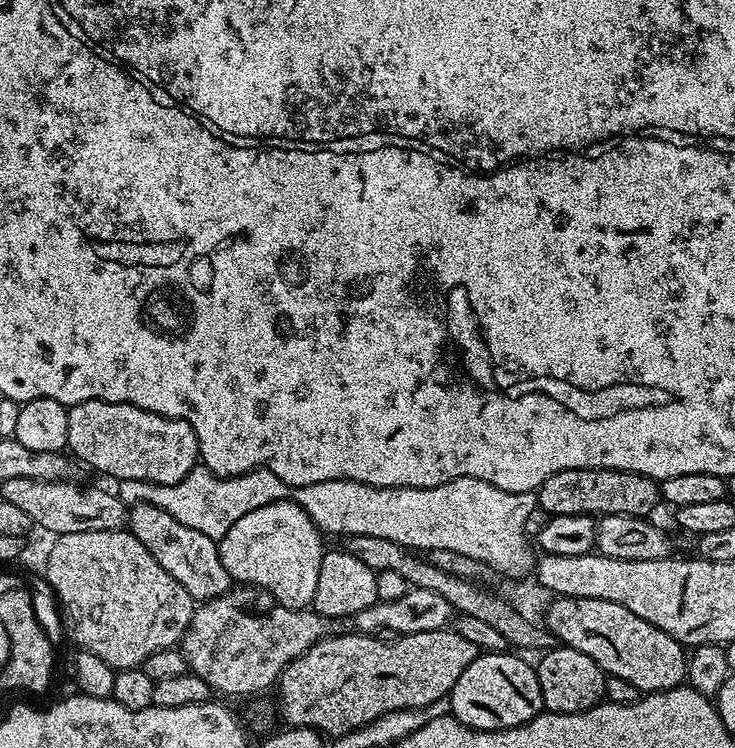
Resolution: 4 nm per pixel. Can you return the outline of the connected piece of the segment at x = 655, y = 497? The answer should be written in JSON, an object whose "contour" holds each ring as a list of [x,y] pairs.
{"contour":[[[575,468],[574,470],[562,470],[541,484],[538,489],[538,507],[554,516],[643,516],[651,517],[656,507],[661,507],[662,497],[660,486],[650,476],[643,476],[637,472],[623,472],[617,468]]]}

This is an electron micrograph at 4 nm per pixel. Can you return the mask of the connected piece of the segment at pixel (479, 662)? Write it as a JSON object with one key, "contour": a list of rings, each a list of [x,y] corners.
{"contour":[[[485,651],[470,662],[462,676],[455,682],[450,693],[450,712],[458,723],[472,728],[475,732],[498,732],[501,728],[517,728],[533,720],[545,711],[542,690],[538,686],[535,667],[516,656],[511,651]]]}

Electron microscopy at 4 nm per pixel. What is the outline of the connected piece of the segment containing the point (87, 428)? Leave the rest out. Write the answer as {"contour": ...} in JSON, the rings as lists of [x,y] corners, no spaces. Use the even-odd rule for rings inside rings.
{"contour":[[[87,400],[71,405],[66,434],[67,451],[77,461],[80,459],[82,463],[113,476],[116,482],[138,480],[170,486],[189,476],[201,459],[200,443],[186,421],[142,410],[133,404]]]}

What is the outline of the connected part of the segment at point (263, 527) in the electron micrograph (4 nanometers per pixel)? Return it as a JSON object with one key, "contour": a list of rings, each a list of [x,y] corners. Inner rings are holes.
{"contour":[[[291,499],[280,500],[277,504],[262,506],[258,510],[250,510],[226,530],[226,534],[218,542],[222,566],[232,575],[233,581],[245,580],[248,584],[257,584],[260,588],[268,588],[270,595],[276,599],[275,603],[281,608],[304,610],[311,605],[314,590],[318,587],[318,572],[320,563],[326,551],[325,537],[316,523],[312,521],[305,508]]]}

